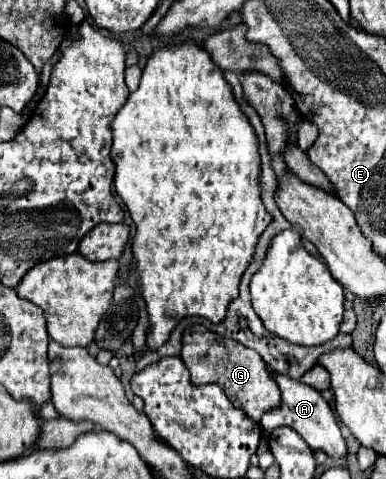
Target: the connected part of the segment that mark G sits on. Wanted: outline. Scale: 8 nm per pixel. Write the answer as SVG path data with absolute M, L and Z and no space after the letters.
M196 323L184 331L180 357L190 371L192 383L220 385L224 389L224 393L228 395L228 399L238 409L244 409L244 413L248 413L254 421L260 421L264 411L268 411L280 403L280 391L276 389L276 381L272 381L260 355L256 355L252 349L248 349L232 339L224 339L224 337L212 333L204 325Z

